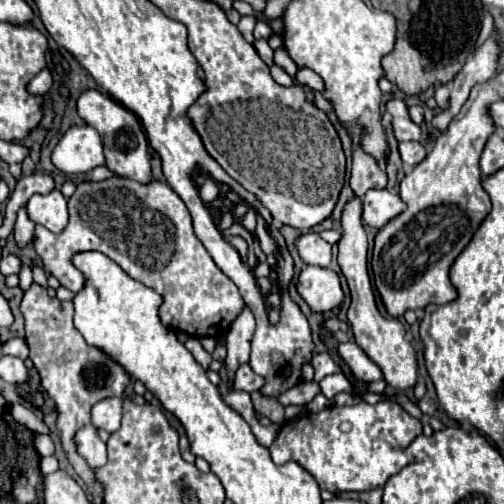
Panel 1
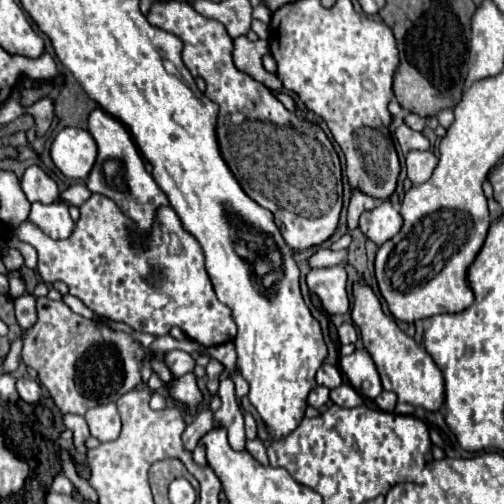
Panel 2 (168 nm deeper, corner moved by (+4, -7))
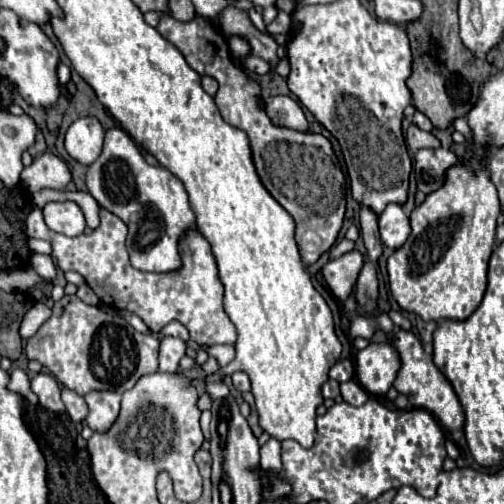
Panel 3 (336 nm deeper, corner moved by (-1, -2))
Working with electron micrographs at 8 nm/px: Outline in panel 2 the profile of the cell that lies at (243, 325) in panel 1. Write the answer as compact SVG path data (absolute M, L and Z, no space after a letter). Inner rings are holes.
M226 376L220 382L218 396L222 398L222 406L214 412L214 428L224 428L228 434L228 442L234 450L244 450L246 446L246 434L244 434L244 418L240 404L234 396L234 384Z

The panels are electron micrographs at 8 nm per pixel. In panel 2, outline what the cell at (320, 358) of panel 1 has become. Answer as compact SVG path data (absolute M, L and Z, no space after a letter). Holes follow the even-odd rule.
M322 364L322 368L318 370L318 376L316 376L316 382L326 388L336 388L342 384L342 372L338 366Z

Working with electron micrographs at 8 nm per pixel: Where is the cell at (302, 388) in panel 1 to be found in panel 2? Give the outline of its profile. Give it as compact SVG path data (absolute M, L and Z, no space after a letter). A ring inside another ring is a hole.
M316 386L312 392L310 392L310 396L308 396L308 404L310 406L314 406L314 408L320 408L320 406L324 406L326 402L328 402L328 388L324 388L324 386Z

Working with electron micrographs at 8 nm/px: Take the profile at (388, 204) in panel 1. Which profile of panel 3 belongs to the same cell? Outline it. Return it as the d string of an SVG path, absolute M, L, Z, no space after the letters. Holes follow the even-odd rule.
M391 203L381 215L379 215L379 233L381 241L389 249L399 249L407 237L409 237L409 217L403 213L401 205Z

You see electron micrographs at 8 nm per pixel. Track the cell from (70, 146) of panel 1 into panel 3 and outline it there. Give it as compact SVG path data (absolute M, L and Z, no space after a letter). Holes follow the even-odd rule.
M83 117L69 125L65 135L67 153L81 165L91 165L103 147L105 129L95 117Z

